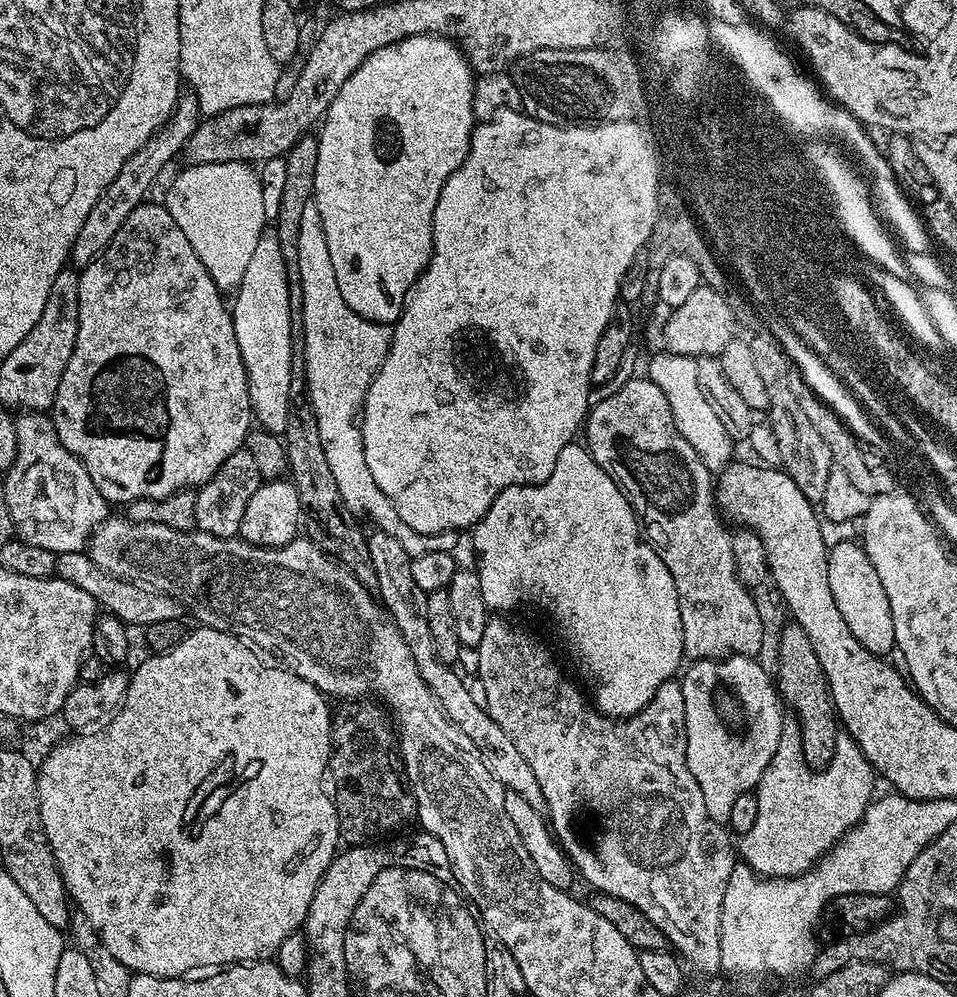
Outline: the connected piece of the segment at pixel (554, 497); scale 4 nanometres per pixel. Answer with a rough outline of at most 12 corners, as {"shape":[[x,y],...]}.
{"shape":[[583,443],[471,529],[496,614],[548,612],[603,715],[685,659],[678,590]]}

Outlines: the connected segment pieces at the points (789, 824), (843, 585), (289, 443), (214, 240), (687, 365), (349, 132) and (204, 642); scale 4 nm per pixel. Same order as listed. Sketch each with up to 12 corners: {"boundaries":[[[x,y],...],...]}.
{"boundaries":[[[785,722],[738,856],[801,876],[857,824],[877,773],[847,734],[823,770]],[[863,543],[828,549],[830,594],[866,650],[896,647],[890,598]],[[292,358],[282,439],[302,528],[327,556],[375,589],[368,537],[330,470]],[[244,162],[188,164],[162,197],[221,293],[264,224]],[[667,350],[647,379],[666,394],[678,434],[709,472],[734,441],[698,386],[692,356]],[[447,36],[370,54],[318,128],[346,306],[395,325],[470,150]],[[196,626],[36,773],[132,974],[275,957],[342,844],[324,693]]]}

